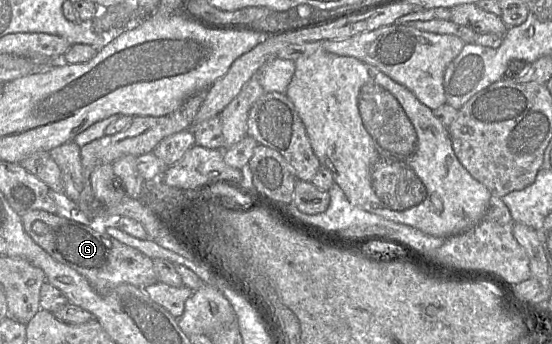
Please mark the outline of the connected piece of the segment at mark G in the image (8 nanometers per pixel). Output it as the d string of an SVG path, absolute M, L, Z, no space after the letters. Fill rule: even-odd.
M43 210L26 212L21 215L21 220L24 230L36 244L56 261L84 276L98 293L107 293L123 283L145 288L158 281L153 260L109 236L104 225L97 225L95 221L89 226L83 225Z

